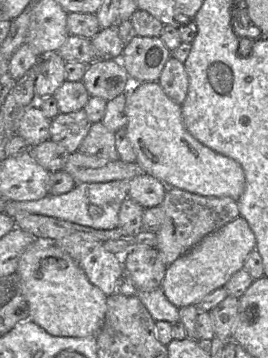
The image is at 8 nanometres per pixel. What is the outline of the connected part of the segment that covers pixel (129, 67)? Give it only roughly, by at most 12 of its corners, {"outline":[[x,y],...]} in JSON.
{"outline":[[135,36],[121,64],[134,83],[158,81],[172,56],[160,37]]}

